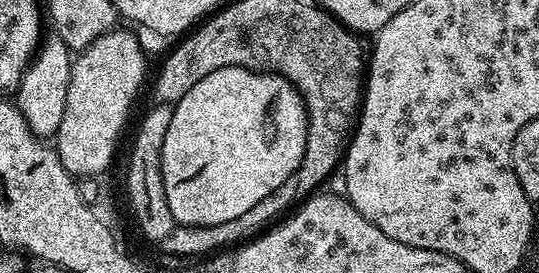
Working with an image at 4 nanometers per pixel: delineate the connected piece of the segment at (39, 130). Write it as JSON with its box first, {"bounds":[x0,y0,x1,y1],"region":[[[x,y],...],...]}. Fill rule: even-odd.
{"bounds":[17,35,73,138],"region":[[[56,35],[46,36],[33,56],[33,62],[27,67],[20,85],[17,86],[17,110],[21,112],[23,119],[27,119],[27,127],[31,127],[36,137],[52,138],[59,123],[63,123],[63,111],[67,111],[67,83],[71,83],[72,66],[73,57],[67,43],[63,43],[63,39]]]}

